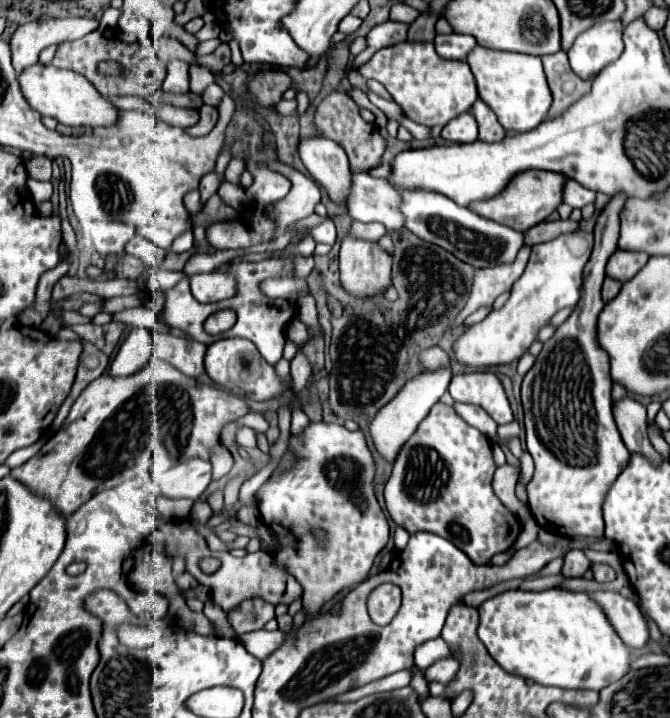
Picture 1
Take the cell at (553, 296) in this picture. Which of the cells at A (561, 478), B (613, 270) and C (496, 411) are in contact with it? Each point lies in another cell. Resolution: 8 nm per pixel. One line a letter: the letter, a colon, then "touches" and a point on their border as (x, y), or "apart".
A: touches (583, 270)
B: apart
C: touches (482, 369)

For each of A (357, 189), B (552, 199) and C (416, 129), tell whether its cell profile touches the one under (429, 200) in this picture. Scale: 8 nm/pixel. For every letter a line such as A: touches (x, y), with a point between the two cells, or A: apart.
A: touches (400, 209)
B: touches (494, 220)
C: apart

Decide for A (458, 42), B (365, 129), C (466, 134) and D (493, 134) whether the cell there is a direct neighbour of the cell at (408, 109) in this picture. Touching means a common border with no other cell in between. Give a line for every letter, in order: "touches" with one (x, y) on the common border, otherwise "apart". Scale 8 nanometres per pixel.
A: touches (442, 56)
B: apart
C: touches (456, 117)
D: touches (473, 104)

